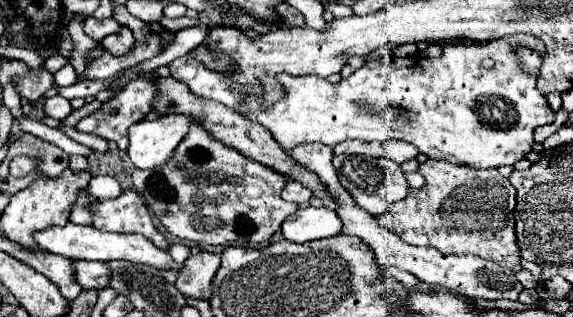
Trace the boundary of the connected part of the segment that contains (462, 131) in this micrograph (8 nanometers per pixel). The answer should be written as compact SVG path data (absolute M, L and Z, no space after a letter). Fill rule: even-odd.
M514 35L492 39L488 43L446 43L442 45L440 57L390 57L390 61L366 61L358 71L340 83L330 83L324 77L316 75L288 75L278 73L276 79L284 89L284 97L272 105L264 105L264 99L258 95L246 93L244 105L248 117L268 127L274 139L290 153L296 143L318 141L334 147L344 139L376 141L386 143L390 139L404 139L412 143L420 153L430 159L444 159L454 165L468 165L474 169L492 169L514 165L524 159L534 147L534 129L546 123L552 123L554 113L550 111L546 97L536 89L536 75L524 73L518 67L518 61L512 55L514 45L528 45L534 51L542 53L542 43L530 35ZM492 57L494 69L484 69L482 61Z

